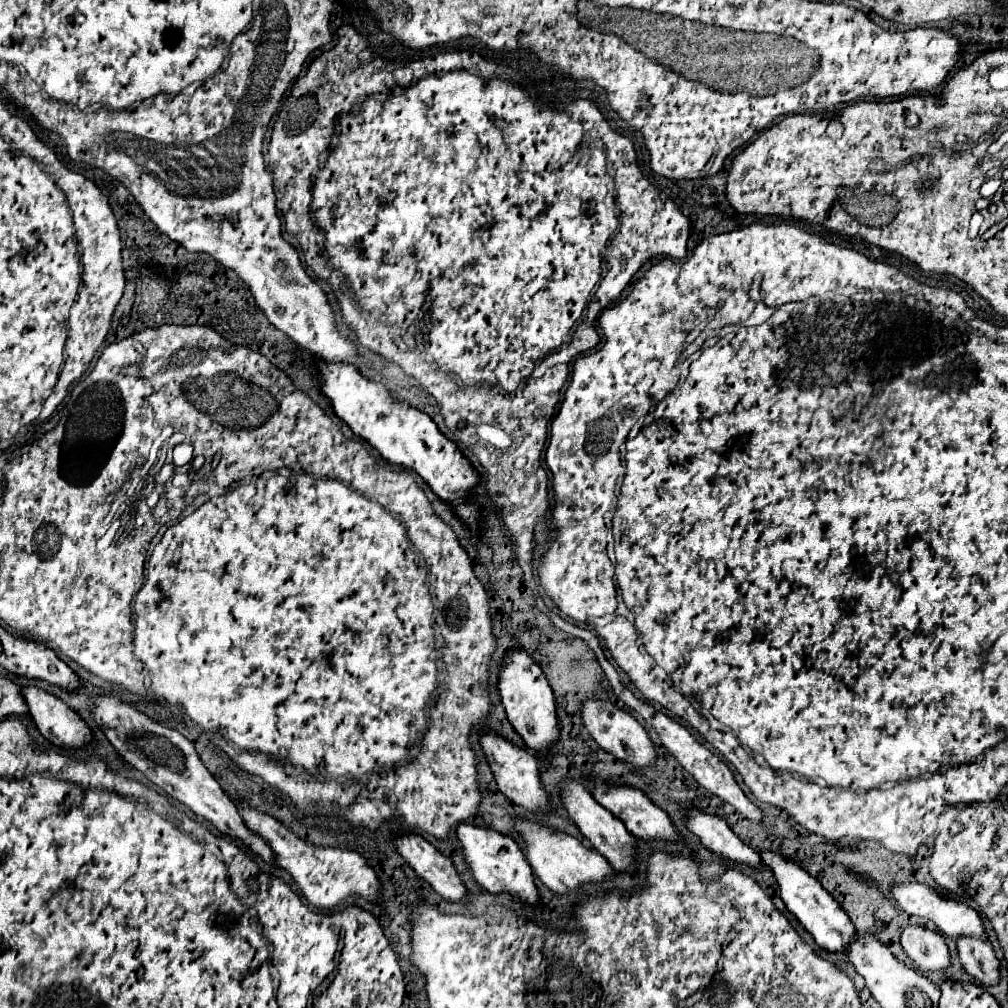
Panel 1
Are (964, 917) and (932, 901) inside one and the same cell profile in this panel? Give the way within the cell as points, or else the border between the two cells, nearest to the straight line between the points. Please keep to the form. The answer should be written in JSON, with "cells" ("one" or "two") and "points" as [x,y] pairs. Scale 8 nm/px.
{"cells":"one","points":[[947,912]]}

